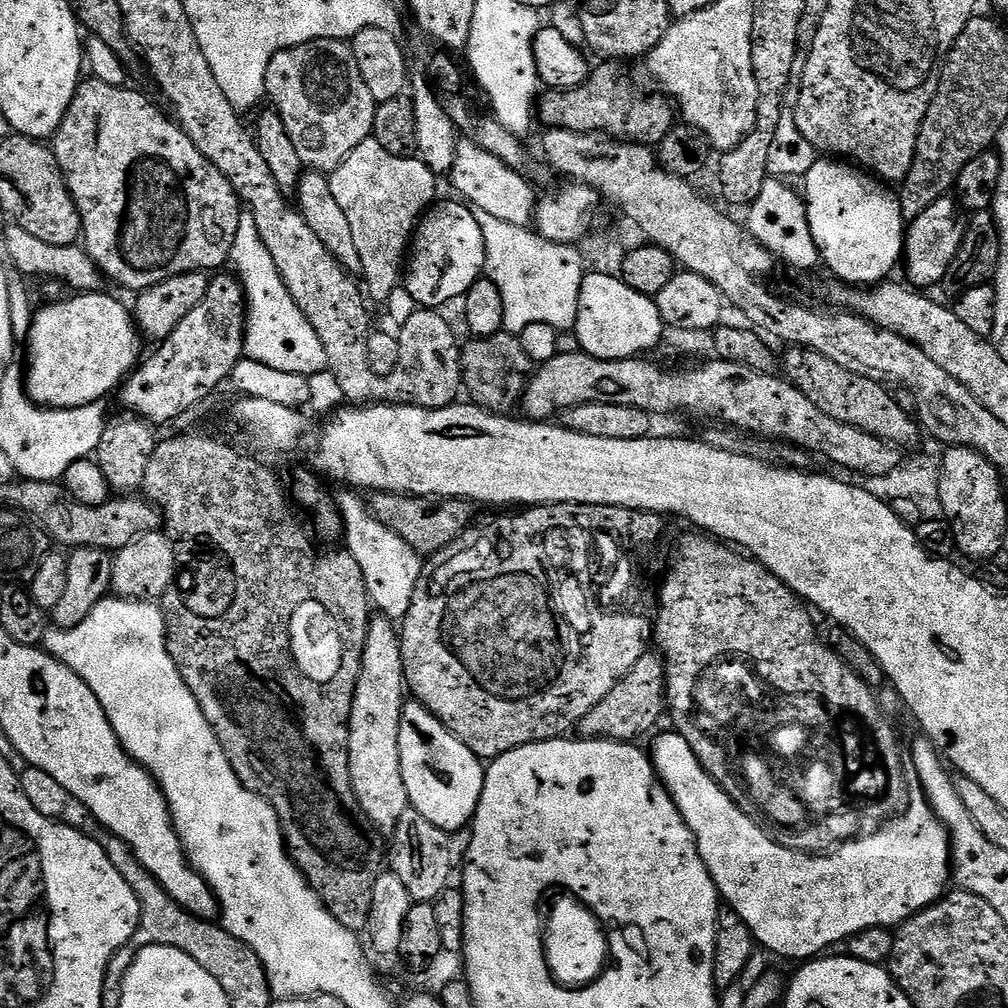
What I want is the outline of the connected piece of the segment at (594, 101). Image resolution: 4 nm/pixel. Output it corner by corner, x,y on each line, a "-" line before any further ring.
605,59
593,67
588,81
579,88
548,90
538,100
538,120
548,128
565,128
571,132
594,132
649,146
659,146
674,127
674,108
663,95
640,97
627,63

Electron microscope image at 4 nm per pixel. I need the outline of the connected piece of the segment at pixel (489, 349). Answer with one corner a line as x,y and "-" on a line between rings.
503,330
496,332
492,336
469,339
467,345
463,345
460,354
460,374
462,377
462,388
465,393
469,392
471,403
479,404
488,412
497,414
508,414
512,407
519,405
524,398
524,390
528,387
529,379
534,371
534,363
526,356
522,350
519,339
511,332

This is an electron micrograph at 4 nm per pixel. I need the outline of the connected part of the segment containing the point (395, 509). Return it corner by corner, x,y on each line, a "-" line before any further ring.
377,492
371,498
373,499
370,500
372,515
377,520
381,520
387,528
394,530
398,538
406,541
424,558
450,546
450,542
454,542
460,535
467,532
473,523
473,505
459,498
409,496
398,492

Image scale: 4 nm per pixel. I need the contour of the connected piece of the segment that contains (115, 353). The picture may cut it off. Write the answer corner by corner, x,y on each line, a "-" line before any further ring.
101,290
98,292
72,294
69,295
69,300
64,300
61,302
61,304
48,304
44,309
41,310
41,312
39,309
39,311
33,315
32,329
30,330
30,334
28,335
26,341
26,347
28,347
28,364
26,363
26,387
27,394
33,403
43,405
46,408
61,409
82,407
96,401
103,401
106,398
104,396
110,395
111,392
113,395
113,393
119,389
120,385
128,379
128,373
131,372
133,368
137,367
138,357
141,355
141,337
138,335
138,329
136,327
136,321
133,313
129,311
129,309
127,312
127,310
124,309
114,297
107,296
106,293
107,291

